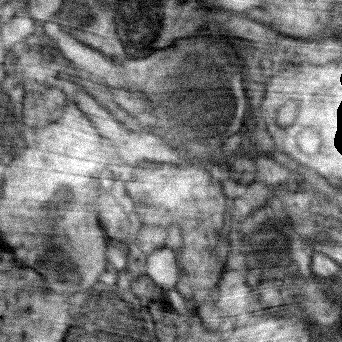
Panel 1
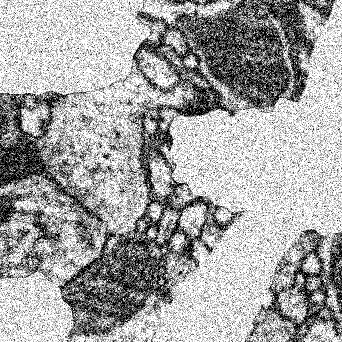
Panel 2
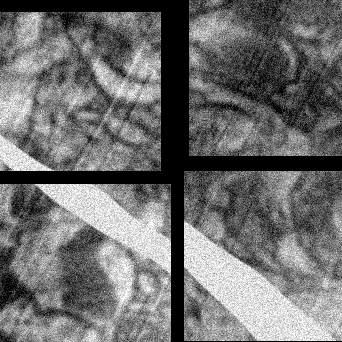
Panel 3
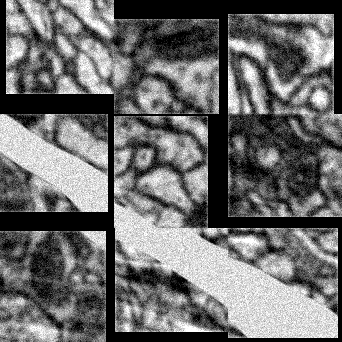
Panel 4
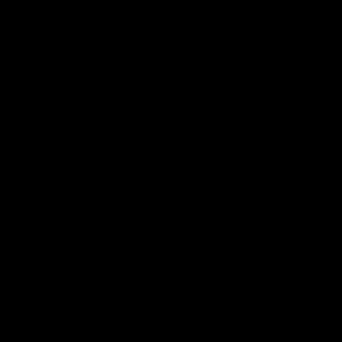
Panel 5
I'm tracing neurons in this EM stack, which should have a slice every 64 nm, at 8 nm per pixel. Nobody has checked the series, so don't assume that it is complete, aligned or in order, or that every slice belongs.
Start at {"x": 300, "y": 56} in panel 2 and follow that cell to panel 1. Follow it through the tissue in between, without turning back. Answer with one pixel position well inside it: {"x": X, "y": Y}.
{"x": 257, "y": 92}

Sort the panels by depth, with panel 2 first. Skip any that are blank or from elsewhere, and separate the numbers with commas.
2, 1, 3, 4

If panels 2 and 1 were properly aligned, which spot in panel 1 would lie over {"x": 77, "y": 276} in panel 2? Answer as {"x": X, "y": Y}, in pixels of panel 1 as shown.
{"x": 65, "y": 340}

